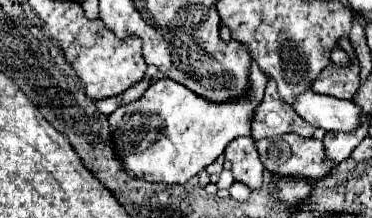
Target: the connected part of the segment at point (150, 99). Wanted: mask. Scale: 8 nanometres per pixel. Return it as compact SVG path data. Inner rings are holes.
M253 64L249 80L251 90L247 96L235 102L215 104L193 94L185 86L163 78L153 82L143 98L119 106L113 114L109 114L109 130L115 152L127 168L127 174L141 176L147 182L185 184L189 178L213 164L231 140L251 136L249 118L263 100L267 76L257 64Z

